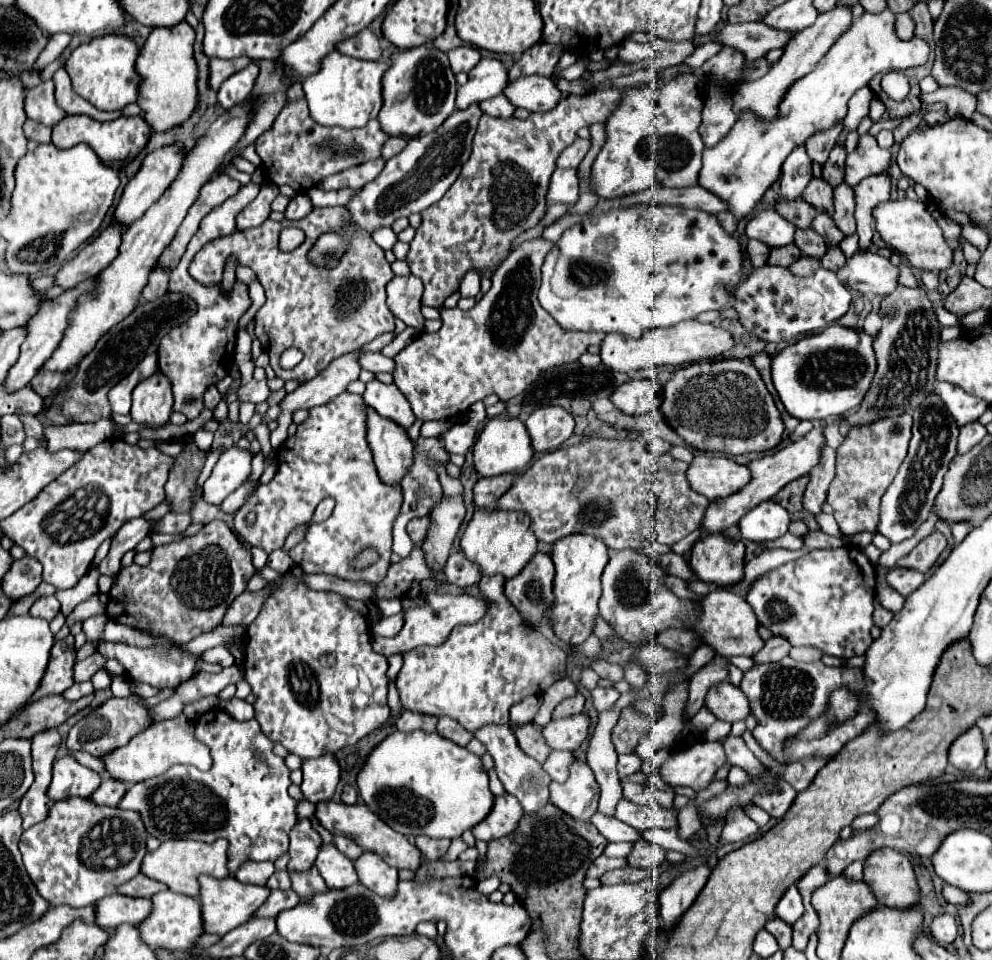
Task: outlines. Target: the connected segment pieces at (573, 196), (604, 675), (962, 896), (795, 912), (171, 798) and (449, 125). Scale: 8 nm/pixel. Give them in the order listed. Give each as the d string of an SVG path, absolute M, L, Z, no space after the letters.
M554 170L550 178L550 186L546 192L548 202L562 202L562 204L576 204L578 202L578 176L576 170Z
M604 658L594 660L592 668L601 679L608 679L613 683L624 678L623 668L616 664L607 662Z
M944 884L942 894L954 906L960 906L960 904L968 904L970 902L970 894L968 892L962 892L960 888L954 888L954 886L948 886L948 884Z
M792 886L792 888L788 888L788 890L784 892L784 896L780 898L780 902L778 902L778 906L776 906L776 916L782 918L782 920L788 922L788 924L794 924L794 922L802 916L802 912L804 912L802 896L800 896L798 888Z
M214 708L204 712L194 722L194 736L196 740L204 742L212 752L212 768L202 772L196 770L196 766L172 766L168 772L148 778L144 782L138 782L136 786L130 786L120 800L120 808L134 810L140 814L148 836L158 838L160 842L166 840L200 840L200 842L214 842L218 838L226 838L230 842L228 846L228 868L230 876L238 870L238 866L244 860L276 860L280 854L288 852L288 832L298 822L296 818L296 800L290 798L288 786L290 780L290 768L284 764L284 758L276 756L272 752L272 740L266 738L260 730L260 724L256 720L240 722L232 718L228 712Z
M472 104L468 110L454 112L436 132L408 140L406 148L386 162L384 170L380 176L376 176L376 180L372 180L372 184L366 184L354 192L352 200L346 204L352 222L372 234L378 228L392 226L394 220L402 216L422 212L438 202L458 178L464 160L470 158L472 138L480 114L482 112L478 110L478 104Z

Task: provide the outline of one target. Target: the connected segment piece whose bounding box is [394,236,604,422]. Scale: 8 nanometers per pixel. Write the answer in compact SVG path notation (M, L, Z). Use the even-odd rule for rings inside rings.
M542 236L534 240L522 242L514 248L504 264L492 276L492 288L476 302L474 308L462 312L460 308L444 308L442 310L442 328L438 332L422 332L394 356L394 384L400 392L408 398L412 412L418 420L438 420L438 418L452 418L460 412L466 412L474 402L484 400L488 394L500 396L500 400L510 400L520 394L526 386L530 386L542 370L556 368L562 364L570 364L578 360L588 346L600 344L604 340L602 332L568 332L562 330L560 324L538 304L538 288L540 288L540 268L544 264L546 254L550 252L552 242L544 240ZM508 278L518 278L518 284L508 284Z

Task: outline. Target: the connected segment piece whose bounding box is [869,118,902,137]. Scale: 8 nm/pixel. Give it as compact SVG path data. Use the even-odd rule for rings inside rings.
M892 118L892 120L880 120L878 122L875 122L871 128L869 129L869 133L872 134L872 136L876 137L878 132L882 129L887 130L894 130L894 128L898 128L898 124L902 122L902 118Z

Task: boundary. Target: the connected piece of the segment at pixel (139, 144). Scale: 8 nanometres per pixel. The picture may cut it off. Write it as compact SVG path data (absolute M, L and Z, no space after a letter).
M66 116L54 126L52 142L64 150L84 142L96 152L96 156L100 158L100 162L104 166L118 170L118 168L124 168L126 164L130 164L146 148L148 140L150 140L150 132L152 130L148 128L148 124L142 116L120 116L112 122L96 122L90 116Z

